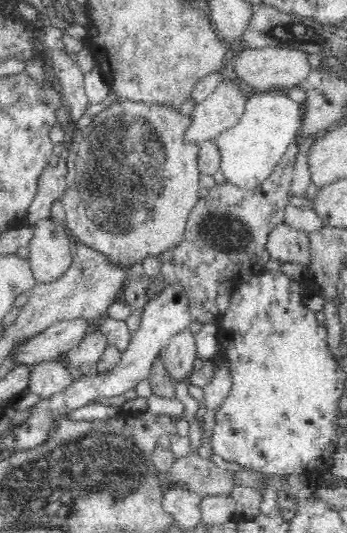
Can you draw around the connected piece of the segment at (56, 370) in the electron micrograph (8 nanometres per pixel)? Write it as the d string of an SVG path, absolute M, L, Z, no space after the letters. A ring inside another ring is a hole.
M44 359L28 368L27 389L40 397L49 397L63 391L71 375L61 362Z

